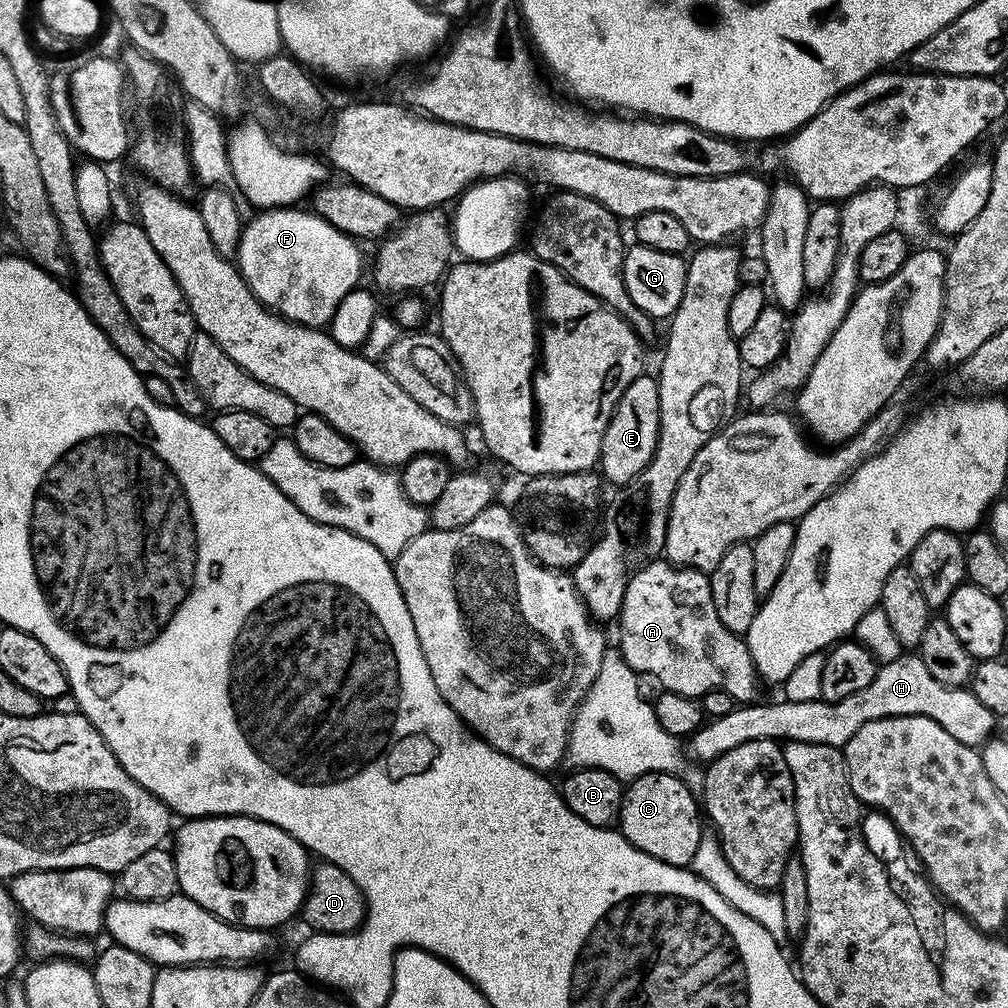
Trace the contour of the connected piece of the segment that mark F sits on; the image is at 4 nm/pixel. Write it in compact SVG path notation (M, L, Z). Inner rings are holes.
M289 206L264 210L255 215L251 222L243 225L240 247L234 253L234 260L240 275L266 308L272 309L286 320L320 330L333 323L342 300L351 292L357 291L359 284L356 283L364 272L364 256L360 253L361 245L353 237L339 232L315 212L299 212L300 210L299 207Z

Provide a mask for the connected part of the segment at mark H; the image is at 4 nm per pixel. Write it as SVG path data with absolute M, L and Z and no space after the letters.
M900 655L904 656L890 661L889 664L881 663L877 667L876 677L874 682L870 682L870 686L865 686L862 690L858 690L858 694L849 694L847 698L841 700L821 698L814 701L794 702L780 698L777 704L748 702L743 706L737 706L734 710L730 710L730 714L722 714L709 719L701 724L697 732L693 732L691 736L687 737L688 752L697 760L693 760L697 765L707 766L722 754L726 754L726 750L734 750L734 746L742 746L742 742L754 742L755 740L775 740L777 742L793 740L794 742L821 744L822 746L843 749L844 744L850 742L850 738L854 738L857 730L866 726L866 722L874 722L878 718L886 718L887 716L925 716L938 722L938 726L942 726L942 730L947 730L953 738L958 738L958 742L973 746L983 745L995 733L992 731L998 724L998 717L990 710L986 710L986 706L982 706L982 702L978 702L978 698L974 698L972 691L967 687L942 686L942 682L938 682L938 678L934 678L930 674L930 670L926 670L926 666L922 666L919 655Z

